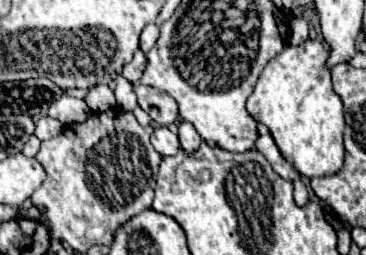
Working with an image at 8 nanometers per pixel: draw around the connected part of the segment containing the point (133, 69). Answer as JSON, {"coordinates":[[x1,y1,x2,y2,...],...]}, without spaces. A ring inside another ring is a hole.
{"coordinates":[[136,50,132,62,130,62,128,66,124,66,122,74,124,74,124,78,128,78,132,84,136,84,136,82,140,80,140,76,142,76,144,68,146,68,146,56,144,56,142,50]]}

